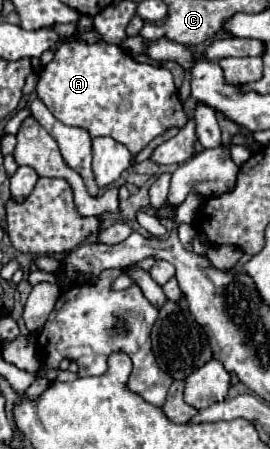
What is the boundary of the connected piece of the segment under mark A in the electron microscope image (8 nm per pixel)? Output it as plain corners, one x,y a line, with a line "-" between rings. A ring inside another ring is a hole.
62,42
56,48
54,60
40,72
36,92
60,122
80,126
92,138
110,136
128,146
132,154
138,154
166,128
184,126
188,120
172,74
166,68
136,62
120,46
106,42

